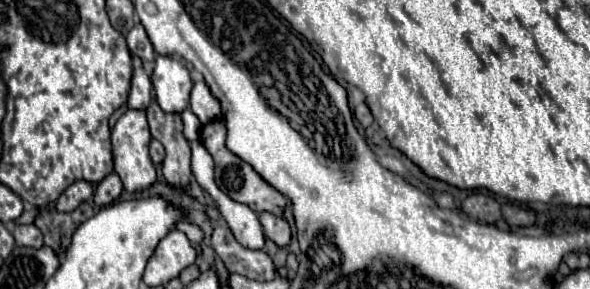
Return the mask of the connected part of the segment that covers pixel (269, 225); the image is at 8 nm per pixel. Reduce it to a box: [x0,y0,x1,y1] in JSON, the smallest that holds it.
[260,212,290,246]

